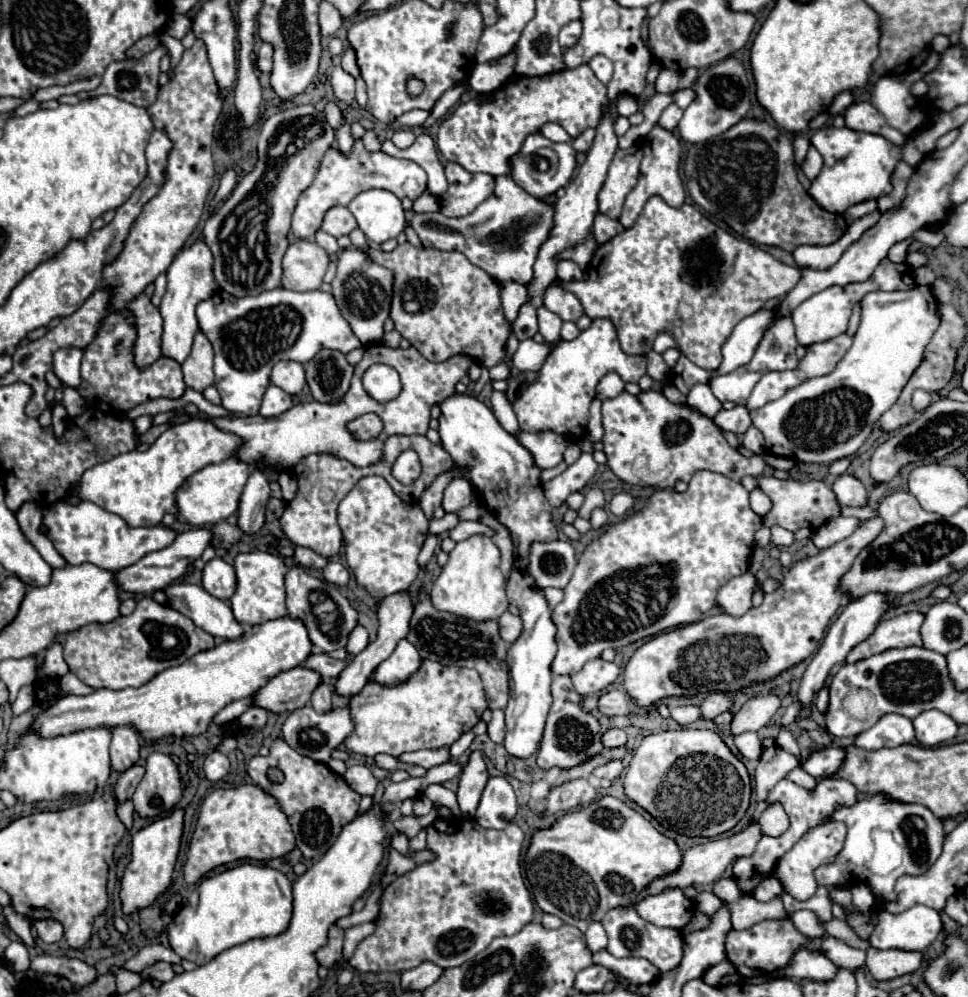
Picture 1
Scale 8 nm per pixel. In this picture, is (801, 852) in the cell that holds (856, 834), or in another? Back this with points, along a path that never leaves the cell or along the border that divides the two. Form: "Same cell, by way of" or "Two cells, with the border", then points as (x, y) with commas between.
Two cells, with the border (815, 869), (822, 865), (822, 863), (828, 863), (829, 860), (835, 859), (835, 856), (838, 856), (843, 847), (847, 827), (844, 822), (836, 821)

